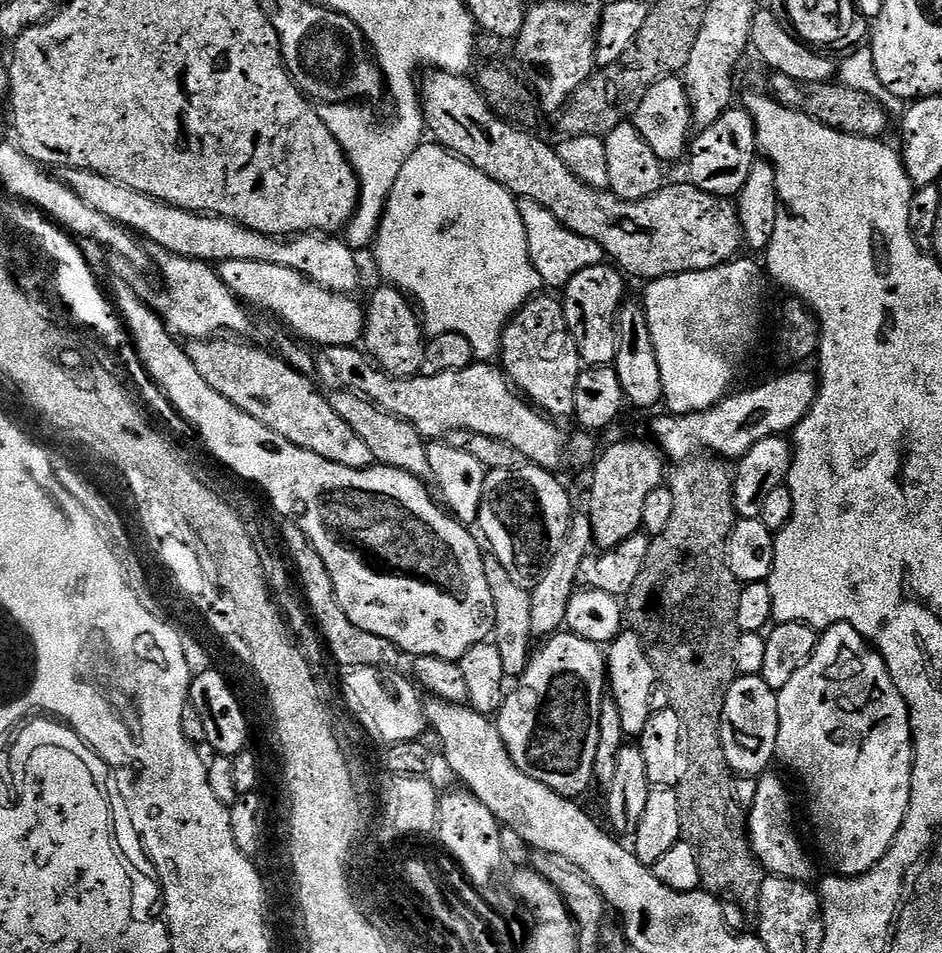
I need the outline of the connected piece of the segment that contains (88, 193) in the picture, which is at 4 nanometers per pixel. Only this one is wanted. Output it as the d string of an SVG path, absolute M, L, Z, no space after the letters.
M81 168L63 169L62 179L64 185L82 198L86 206L98 210L98 214L106 214L114 223L121 224L131 230L137 237L150 240L159 249L173 252L176 256L185 256L191 260L203 260L205 262L219 262L221 260L245 260L246 262L270 262L274 266L286 266L295 272L321 284L324 288L331 288L334 292L351 293L352 288L360 284L360 264L356 261L357 253L348 245L347 239L336 234L322 232L302 232L295 236L267 236L258 230L250 230L233 220L227 220L225 216L210 216L207 212L191 212L185 208L176 208L173 204L167 204L161 200L150 198L138 190L130 190L130 186L122 186L122 182L114 182L114 178L106 178L102 174L94 174L94 170L82 170Z

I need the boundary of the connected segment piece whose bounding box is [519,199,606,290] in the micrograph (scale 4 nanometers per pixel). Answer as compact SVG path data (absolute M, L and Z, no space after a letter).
M525 199L519 201L519 206L522 222L526 226L530 256L540 274L541 281L547 287L549 284L556 290L563 289L564 285L570 282L570 278L574 278L574 274L582 274L582 270L590 266L605 263L606 257L598 242L590 238L582 238L574 230L562 226L562 222L558 222L558 218L554 218L554 214L546 206Z

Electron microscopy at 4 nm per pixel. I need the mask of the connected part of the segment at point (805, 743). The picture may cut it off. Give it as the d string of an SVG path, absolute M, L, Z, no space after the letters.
M835 624L823 629L816 641L814 654L808 659L806 666L802 666L802 670L798 670L798 674L794 674L794 678L790 678L790 682L786 682L786 686L779 689L776 756L790 771L796 772L797 778L804 783L804 788L812 799L812 816L820 827L816 832L816 840L820 843L825 858L832 863L831 871L838 876L861 876L869 872L890 851L892 843L896 841L898 830L904 824L912 801L912 771L916 761L916 752L912 749L912 723L906 702L898 686L894 686L894 678L890 678L890 670L886 662L879 652L862 638L862 634L854 630L854 626Z

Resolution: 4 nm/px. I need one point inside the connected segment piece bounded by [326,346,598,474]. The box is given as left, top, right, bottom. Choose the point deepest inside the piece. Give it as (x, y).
(481, 399)

